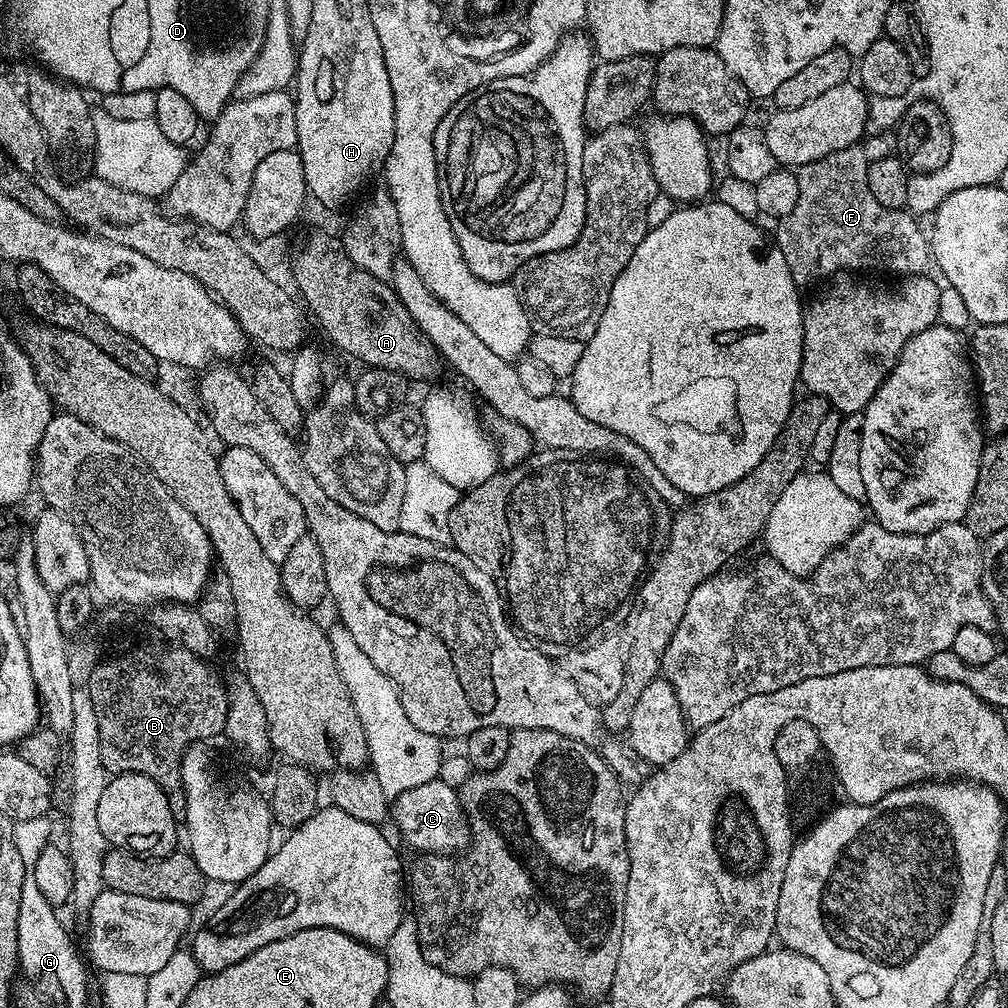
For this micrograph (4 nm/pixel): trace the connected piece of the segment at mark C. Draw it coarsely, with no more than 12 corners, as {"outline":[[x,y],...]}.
{"outline":[[437,778],[398,797],[396,828],[420,854],[460,854],[472,832]]}

